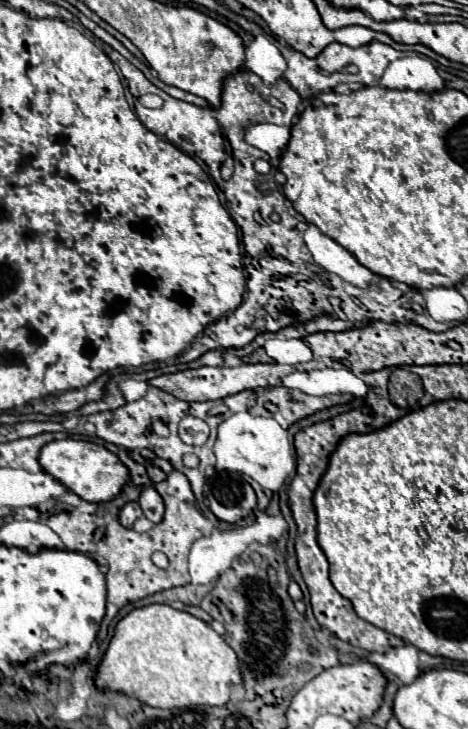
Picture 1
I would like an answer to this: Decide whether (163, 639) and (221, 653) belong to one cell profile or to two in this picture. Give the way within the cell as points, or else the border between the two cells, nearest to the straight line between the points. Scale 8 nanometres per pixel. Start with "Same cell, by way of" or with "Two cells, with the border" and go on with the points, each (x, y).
Same cell, by way of (192, 636)

